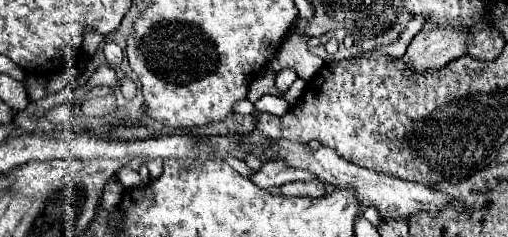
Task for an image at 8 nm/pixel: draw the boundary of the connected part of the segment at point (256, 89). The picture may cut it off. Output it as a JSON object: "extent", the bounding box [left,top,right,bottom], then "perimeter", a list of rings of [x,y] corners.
{"extent":[247,70,277,104],"perimeter":[[[267,70],[265,74],[257,76],[257,78],[251,82],[247,100],[255,104],[261,96],[265,96],[265,94],[275,94],[275,76],[277,76],[277,74],[275,74],[273,70]]]}

